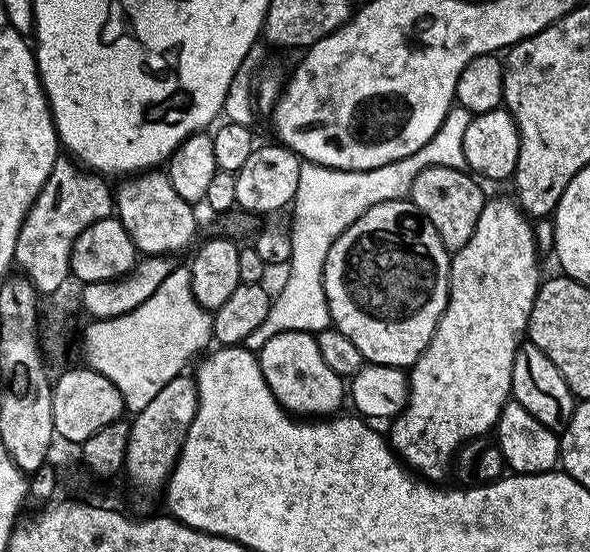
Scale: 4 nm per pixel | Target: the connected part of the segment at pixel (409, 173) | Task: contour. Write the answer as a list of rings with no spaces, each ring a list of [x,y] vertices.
[[[456,104],[449,107],[443,124],[419,148],[403,160],[383,164],[383,168],[370,170],[336,170],[330,166],[316,166],[314,162],[305,162],[299,172],[299,188],[291,203],[293,226],[291,236],[291,260],[287,267],[289,275],[285,278],[285,287],[272,299],[267,320],[247,336],[243,343],[246,348],[260,352],[263,344],[279,332],[303,332],[316,336],[320,330],[330,329],[329,305],[325,295],[325,261],[331,244],[345,231],[367,208],[375,208],[380,202],[396,202],[404,199],[409,193],[411,184],[423,168],[442,166],[465,170],[463,156],[463,136],[467,133],[467,124],[471,115],[467,108]]]

